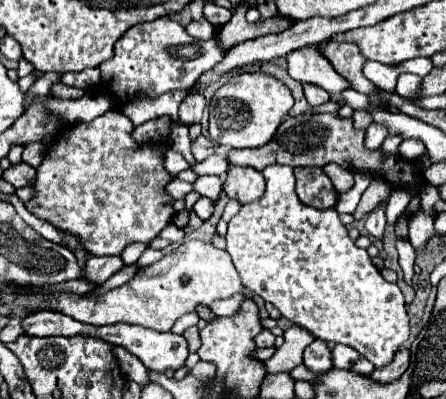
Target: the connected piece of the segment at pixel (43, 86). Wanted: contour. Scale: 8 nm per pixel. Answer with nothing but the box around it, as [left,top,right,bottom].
[26,73,60,105]

